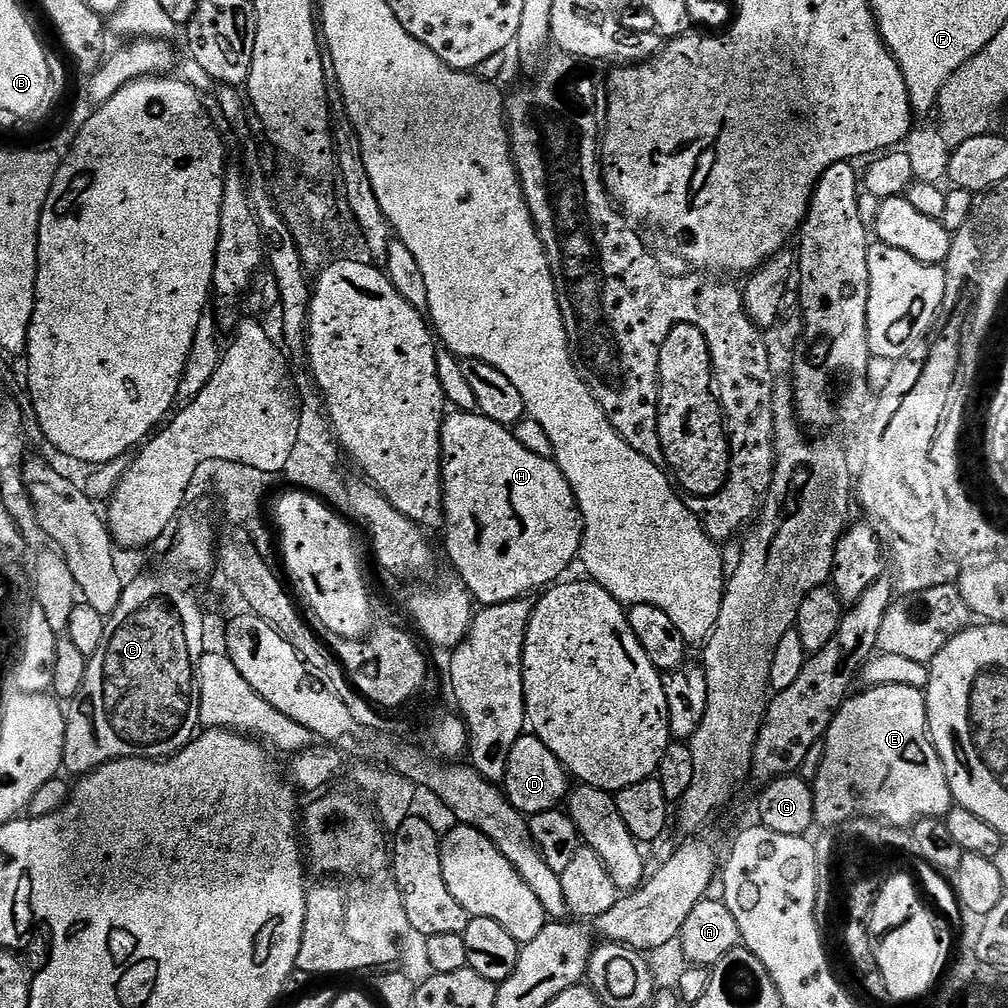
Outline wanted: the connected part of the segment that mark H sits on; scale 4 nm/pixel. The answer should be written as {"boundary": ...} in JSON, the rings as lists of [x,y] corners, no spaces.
{"boundary":[[[452,410],[444,417],[442,426],[442,438],[440,439],[440,479],[444,482],[444,522],[443,527],[448,528],[448,556],[456,567],[455,575],[461,584],[467,588],[473,601],[477,605],[487,606],[501,604],[511,600],[519,600],[527,597],[528,592],[535,588],[547,589],[557,583],[560,576],[573,563],[577,563],[584,537],[584,519],[580,513],[578,502],[574,498],[574,490],[570,490],[570,482],[562,474],[562,470],[556,465],[555,459],[547,460],[538,458],[538,454],[530,454],[522,442],[518,442],[515,431],[509,430],[505,425],[494,422],[490,418],[480,415],[479,411]]]}

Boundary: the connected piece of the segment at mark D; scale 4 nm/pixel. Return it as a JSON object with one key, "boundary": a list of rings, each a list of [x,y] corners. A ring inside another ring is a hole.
{"boundary":[[[534,734],[520,735],[506,762],[502,791],[519,812],[531,818],[543,812],[555,812],[567,801],[569,773],[560,759]]]}

